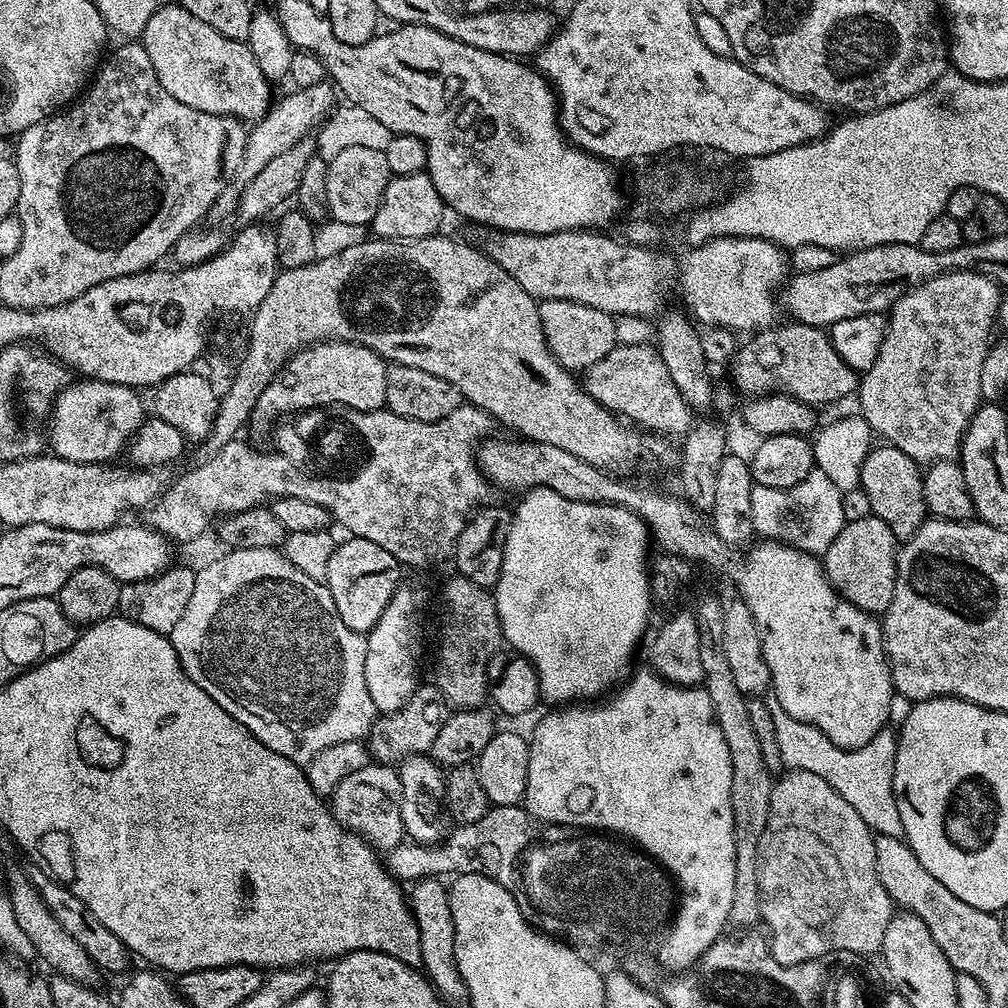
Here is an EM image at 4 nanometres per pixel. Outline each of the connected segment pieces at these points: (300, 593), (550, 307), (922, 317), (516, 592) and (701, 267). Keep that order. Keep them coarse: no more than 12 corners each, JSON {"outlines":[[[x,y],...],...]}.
{"outlines":[[[275,548],[196,572],[170,639],[258,742],[364,740],[367,639]],[[541,300],[548,348],[562,367],[589,368],[616,347],[608,312]],[[943,272],[898,298],[858,412],[921,466],[982,403],[1001,285]],[[530,488],[494,589],[549,705],[615,689],[650,533]],[[715,236],[676,264],[693,321],[777,323],[785,249]]]}

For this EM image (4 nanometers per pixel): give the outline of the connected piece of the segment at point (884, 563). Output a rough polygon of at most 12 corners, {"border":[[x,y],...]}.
{"border":[[874,515],[847,522],[822,555],[838,595],[883,614],[898,541]]}

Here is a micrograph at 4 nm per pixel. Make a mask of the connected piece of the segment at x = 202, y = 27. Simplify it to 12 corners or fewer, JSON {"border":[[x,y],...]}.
{"border":[[179,3],[146,22],[158,82],[206,114],[255,122],[273,85],[247,43]]}

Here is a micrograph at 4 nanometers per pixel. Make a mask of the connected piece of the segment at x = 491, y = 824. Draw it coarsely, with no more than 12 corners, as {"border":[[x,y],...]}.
{"border":[[493,805],[440,844],[397,844],[402,882],[481,872],[516,896],[534,822]]}

